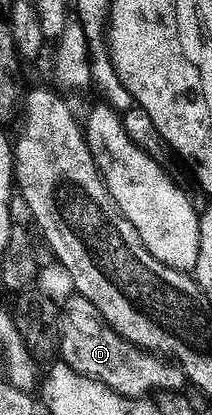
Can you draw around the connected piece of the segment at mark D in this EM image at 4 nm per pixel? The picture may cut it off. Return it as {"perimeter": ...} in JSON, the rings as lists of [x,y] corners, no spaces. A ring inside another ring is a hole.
{"perimeter":[[[72,294],[59,309],[58,356],[63,364],[70,366],[78,375],[99,380],[119,396],[144,398],[149,395],[151,388],[180,390],[186,384],[179,368],[159,355],[126,342],[104,323],[96,307],[79,294]]]}

